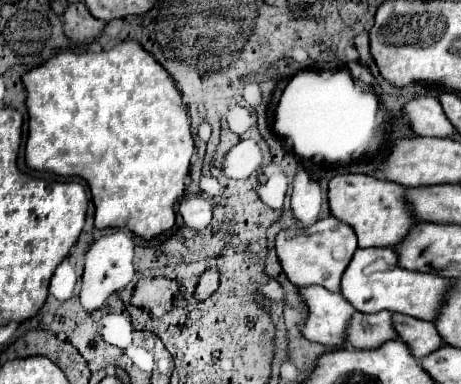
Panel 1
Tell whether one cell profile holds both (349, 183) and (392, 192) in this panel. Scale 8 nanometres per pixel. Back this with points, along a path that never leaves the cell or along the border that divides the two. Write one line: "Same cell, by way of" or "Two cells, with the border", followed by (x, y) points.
Same cell, by way of (368, 189)

